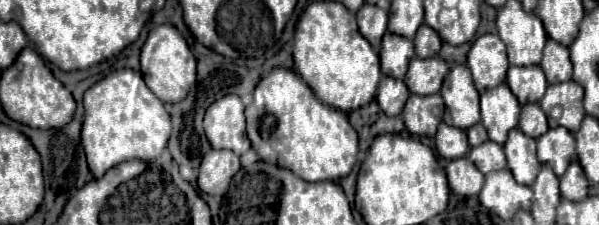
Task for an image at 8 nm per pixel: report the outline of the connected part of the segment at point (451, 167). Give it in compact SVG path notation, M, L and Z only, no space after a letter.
M468 157L450 161L446 165L446 175L448 175L448 185L452 193L460 197L474 197L480 193L484 185L484 175L478 171L478 167Z

